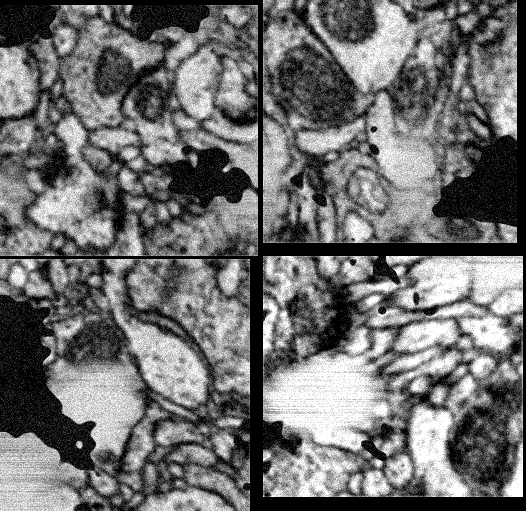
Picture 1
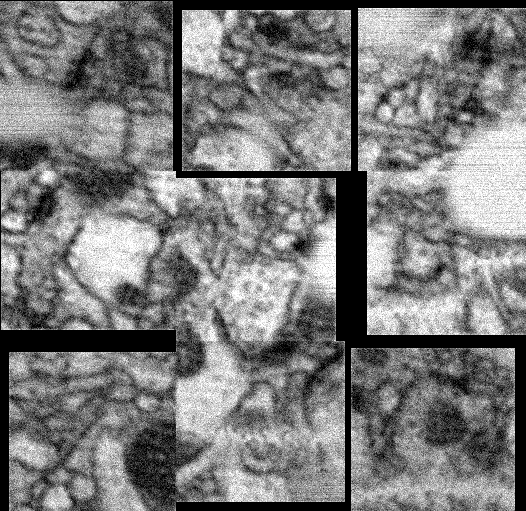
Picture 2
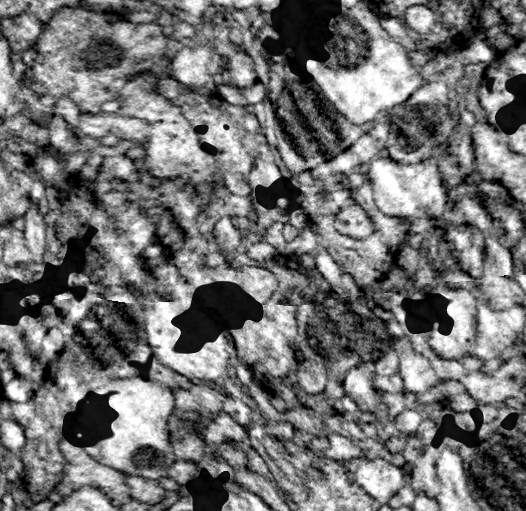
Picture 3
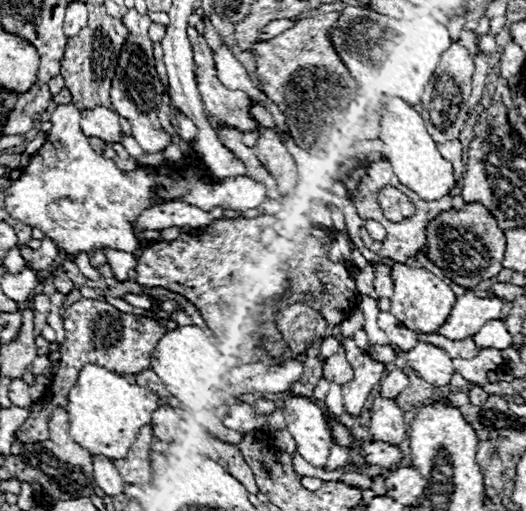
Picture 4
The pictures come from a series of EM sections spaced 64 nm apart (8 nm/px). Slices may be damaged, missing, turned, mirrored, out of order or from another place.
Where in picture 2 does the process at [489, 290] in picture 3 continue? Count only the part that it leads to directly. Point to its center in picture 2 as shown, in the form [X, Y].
[165, 101]

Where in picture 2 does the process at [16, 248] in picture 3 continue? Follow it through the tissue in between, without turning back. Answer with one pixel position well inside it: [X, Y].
[406, 116]

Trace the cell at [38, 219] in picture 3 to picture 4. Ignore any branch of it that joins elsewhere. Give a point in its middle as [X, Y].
[64, 283]

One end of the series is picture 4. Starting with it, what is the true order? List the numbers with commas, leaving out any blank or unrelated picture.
4, 1, 2, 3

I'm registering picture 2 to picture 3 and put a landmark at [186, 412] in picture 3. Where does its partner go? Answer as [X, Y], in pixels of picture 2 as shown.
[170, 255]

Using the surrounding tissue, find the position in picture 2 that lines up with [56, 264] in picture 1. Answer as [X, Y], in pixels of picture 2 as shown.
[424, 100]

